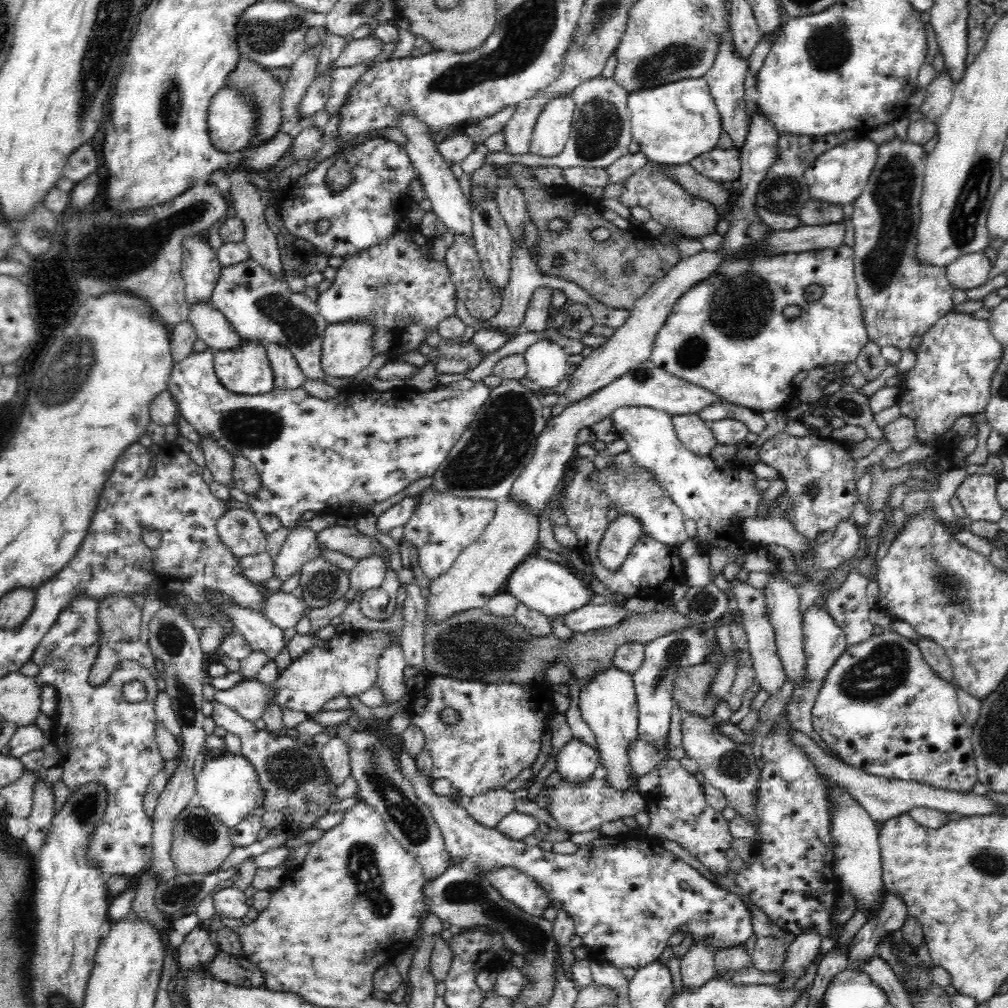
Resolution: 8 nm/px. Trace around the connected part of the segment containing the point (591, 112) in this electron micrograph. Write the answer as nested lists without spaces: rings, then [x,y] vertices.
[[[594,78],[584,80],[570,92],[574,101],[571,131],[563,151],[555,157],[545,159],[538,154],[511,155],[506,152],[487,152],[484,165],[502,166],[508,163],[522,163],[524,166],[558,166],[558,168],[595,168],[606,169],[628,154],[628,144],[632,140],[630,117],[626,106],[627,90],[613,78]]]

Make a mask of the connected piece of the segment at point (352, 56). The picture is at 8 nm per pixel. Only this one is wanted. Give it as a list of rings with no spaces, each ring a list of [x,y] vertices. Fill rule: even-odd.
[[[372,36],[354,39],[343,48],[340,58],[334,62],[334,69],[350,67],[376,59],[382,53],[385,45],[381,40]]]

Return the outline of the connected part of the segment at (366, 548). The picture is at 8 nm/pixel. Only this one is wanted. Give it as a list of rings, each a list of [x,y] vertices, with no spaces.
[[[333,525],[324,528],[315,536],[318,547],[340,552],[354,560],[366,558],[370,554],[383,554],[384,560],[388,558],[385,549],[377,540],[360,534],[355,527]]]

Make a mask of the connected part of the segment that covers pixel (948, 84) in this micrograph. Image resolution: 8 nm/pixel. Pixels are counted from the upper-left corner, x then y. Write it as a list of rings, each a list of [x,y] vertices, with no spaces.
[[[943,70],[936,72],[925,89],[927,90],[927,97],[920,107],[920,111],[925,114],[926,119],[936,122],[952,98],[955,82],[951,80],[946,70]]]

